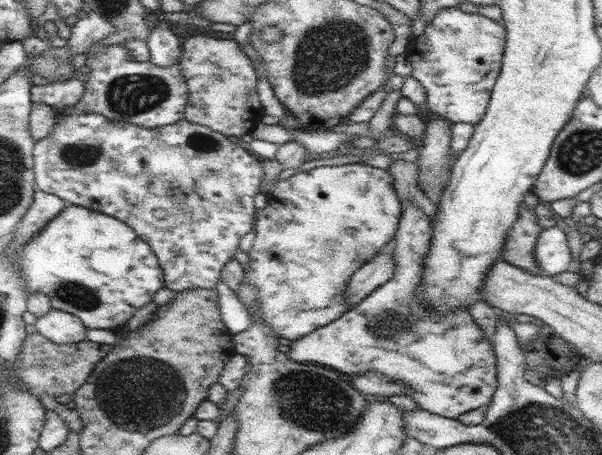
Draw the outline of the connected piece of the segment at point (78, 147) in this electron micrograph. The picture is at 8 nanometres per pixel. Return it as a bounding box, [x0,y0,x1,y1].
[32,110,263,292]

